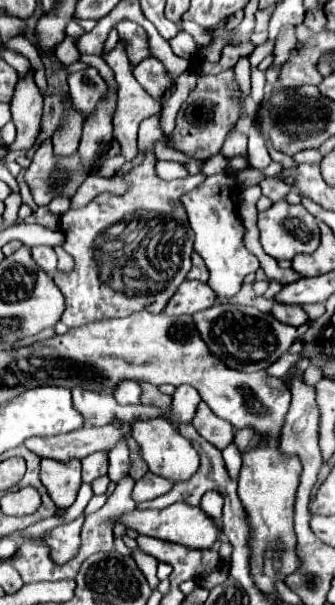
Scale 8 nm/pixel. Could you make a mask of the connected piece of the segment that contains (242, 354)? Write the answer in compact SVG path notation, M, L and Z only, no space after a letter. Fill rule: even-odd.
M214 302L214 306L198 312L192 316L194 324L206 342L210 354L220 358L226 366L238 372L258 372L266 370L270 364L274 364L296 338L300 338L306 332L304 326L288 326L278 322L272 314L260 312L252 306L240 306L240 304L222 304Z

